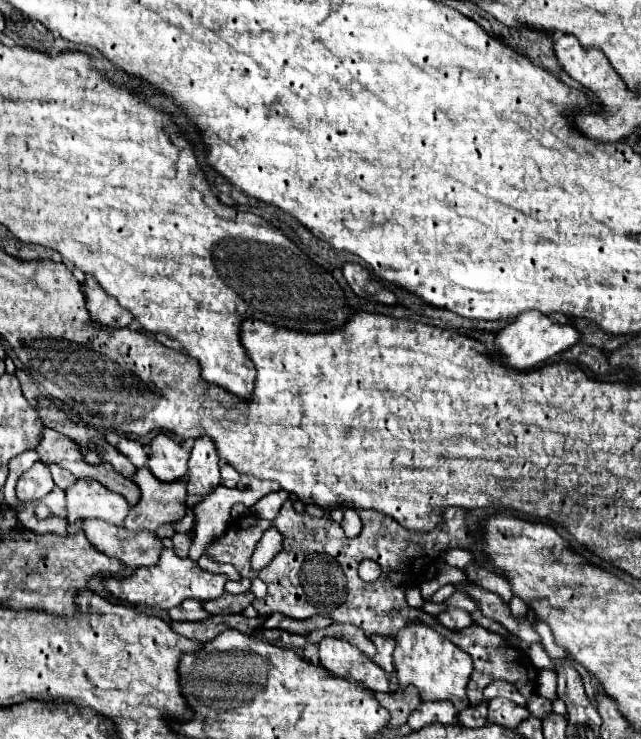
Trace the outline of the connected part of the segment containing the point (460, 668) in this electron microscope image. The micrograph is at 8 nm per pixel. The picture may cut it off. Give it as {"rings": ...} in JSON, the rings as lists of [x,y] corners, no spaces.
{"rings":[[[411,623],[409,627],[401,629],[397,633],[397,647],[393,653],[397,679],[401,687],[413,685],[419,691],[421,701],[439,701],[447,699],[455,705],[457,711],[469,707],[469,697],[465,693],[469,675],[473,671],[469,655],[461,651],[457,645],[453,645],[449,639],[439,635],[433,627],[427,627],[423,623]]]}

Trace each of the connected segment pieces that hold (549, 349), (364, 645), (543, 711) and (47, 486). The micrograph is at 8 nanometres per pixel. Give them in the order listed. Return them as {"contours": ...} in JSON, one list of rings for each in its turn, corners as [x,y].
{"contours":[[[[525,311],[511,325],[507,325],[505,329],[501,329],[497,333],[495,345],[503,351],[505,361],[511,369],[523,371],[523,369],[533,369],[535,365],[551,359],[553,355],[557,355],[561,351],[567,351],[579,339],[581,339],[581,333],[577,331],[575,325],[561,325],[561,323],[549,319],[541,311]]],[[[331,623],[329,627],[325,629],[317,629],[317,631],[311,631],[309,633],[309,643],[319,643],[323,637],[337,637],[337,639],[343,639],[343,641],[349,641],[353,647],[357,647],[361,653],[365,653],[367,657],[375,655],[375,649],[373,649],[373,643],[361,635],[361,629],[357,629],[355,625],[351,623]]],[[[533,695],[533,699],[529,699],[529,703],[527,703],[527,709],[529,709],[529,713],[531,713],[533,717],[543,719],[543,717],[547,717],[547,713],[551,711],[551,701],[547,701],[547,699],[541,697],[541,695]]],[[[37,461],[29,471],[25,471],[21,475],[23,479],[19,479],[17,483],[17,497],[21,501],[35,501],[35,499],[41,499],[45,497],[53,487],[53,479],[51,479],[51,473],[49,469]]]]}

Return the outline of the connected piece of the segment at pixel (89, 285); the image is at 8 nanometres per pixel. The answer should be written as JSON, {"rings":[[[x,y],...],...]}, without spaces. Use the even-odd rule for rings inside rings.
{"rings":[[[89,277],[85,279],[83,293],[85,293],[85,301],[87,301],[87,311],[93,319],[93,323],[97,323],[101,327],[111,327],[111,329],[131,327],[133,317],[129,317],[127,311],[121,311],[121,307],[117,307],[117,303],[113,303],[113,299],[109,299],[105,295],[105,291],[101,291],[97,287],[97,283],[93,283],[93,279],[89,279]]]}

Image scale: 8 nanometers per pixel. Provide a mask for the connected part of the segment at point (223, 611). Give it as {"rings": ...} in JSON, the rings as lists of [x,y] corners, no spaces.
{"rings":[[[241,593],[241,595],[221,595],[219,599],[213,599],[213,601],[201,601],[203,609],[211,615],[237,615],[241,613],[249,603],[255,601],[255,595],[253,593]]]}

